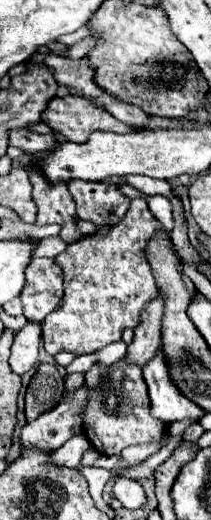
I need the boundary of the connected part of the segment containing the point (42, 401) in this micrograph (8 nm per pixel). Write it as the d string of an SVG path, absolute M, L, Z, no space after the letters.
M39 364L35 376L29 382L25 396L27 420L35 420L43 412L55 408L65 394L63 376L53 364Z

